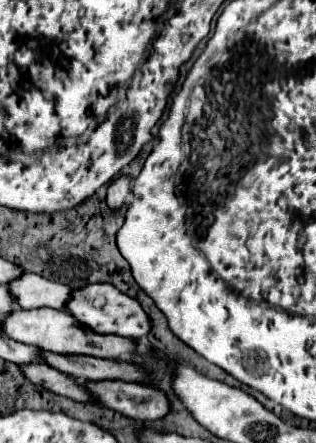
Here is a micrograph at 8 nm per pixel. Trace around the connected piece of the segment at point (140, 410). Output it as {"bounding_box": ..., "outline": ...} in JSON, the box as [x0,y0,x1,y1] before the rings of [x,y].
{"bounding_box":[83,380,171,422],"outline":[[[103,380],[103,382],[83,382],[87,390],[107,408],[121,412],[127,418],[149,422],[165,418],[171,410],[171,402],[163,390],[153,386]]]}

